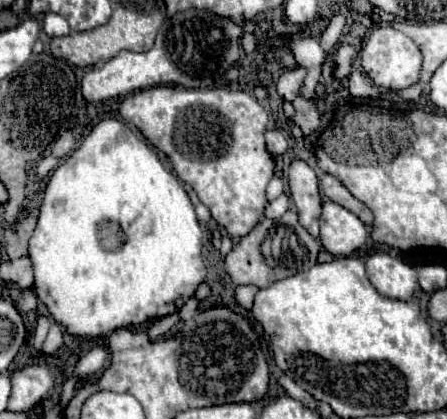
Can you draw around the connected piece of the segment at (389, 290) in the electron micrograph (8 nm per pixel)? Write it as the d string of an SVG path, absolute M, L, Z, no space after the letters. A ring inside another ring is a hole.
M375 253L367 259L367 277L373 287L391 299L409 299L417 287L417 273L411 265L387 255Z

